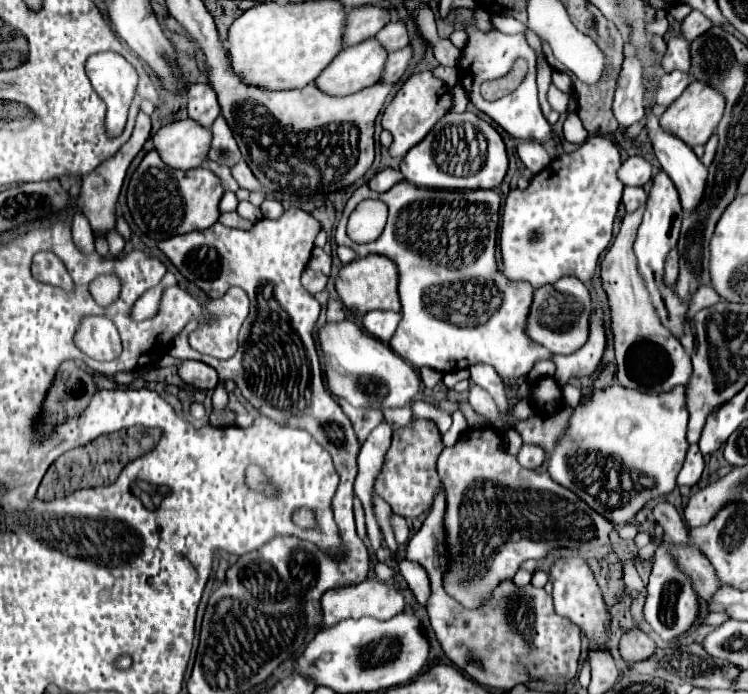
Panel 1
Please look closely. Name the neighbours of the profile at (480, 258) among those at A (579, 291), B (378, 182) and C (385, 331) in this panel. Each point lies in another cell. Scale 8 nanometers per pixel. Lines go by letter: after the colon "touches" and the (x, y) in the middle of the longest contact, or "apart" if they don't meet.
A: touches (526, 328)
B: touches (385, 190)
C: touches (396, 328)

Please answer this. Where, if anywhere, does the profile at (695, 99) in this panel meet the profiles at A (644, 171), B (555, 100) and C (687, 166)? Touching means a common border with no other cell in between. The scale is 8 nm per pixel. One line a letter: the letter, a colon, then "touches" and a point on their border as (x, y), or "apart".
A: apart
B: apart
C: touches (672, 134)

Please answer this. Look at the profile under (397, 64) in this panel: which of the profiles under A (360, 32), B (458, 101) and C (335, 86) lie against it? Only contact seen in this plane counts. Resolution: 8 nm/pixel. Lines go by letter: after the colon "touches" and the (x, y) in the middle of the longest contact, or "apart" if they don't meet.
A: apart
B: apart
C: touches (383, 67)

